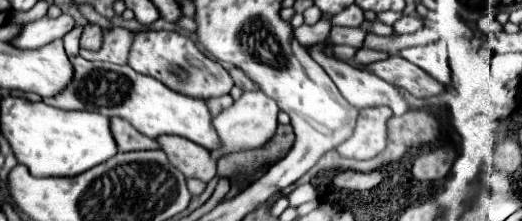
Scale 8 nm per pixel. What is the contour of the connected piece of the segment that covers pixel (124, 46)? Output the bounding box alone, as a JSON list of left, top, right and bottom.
[81,27,135,65]

